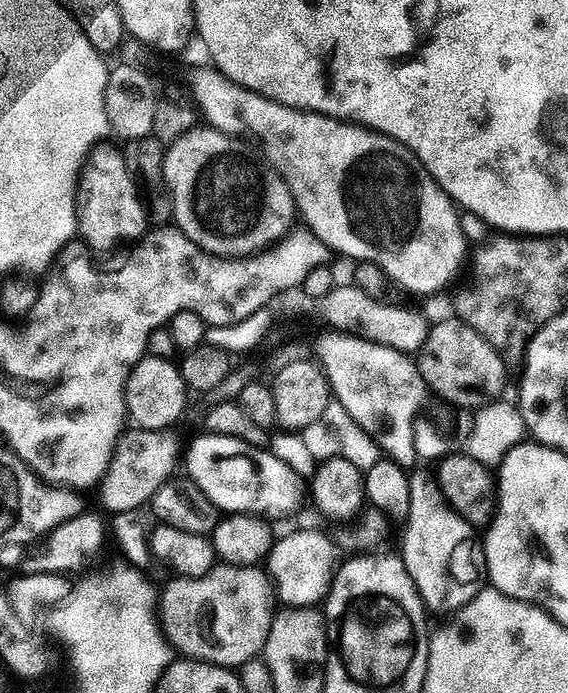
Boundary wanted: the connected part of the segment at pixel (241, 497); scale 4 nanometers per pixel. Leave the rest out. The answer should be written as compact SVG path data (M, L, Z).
M199 434L192 440L192 445L187 445L186 460L188 456L187 479L194 481L220 508L221 513L251 512L265 518L272 516L288 516L300 508L300 503L306 500L305 481L292 469L286 461L280 460L270 450L255 448L238 438L226 438L225 436L213 436L211 434Z

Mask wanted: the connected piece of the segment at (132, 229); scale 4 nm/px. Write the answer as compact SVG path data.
M101 142L88 153L76 182L76 231L97 254L108 254L125 242L135 242L150 228L141 189L132 179L123 151L108 143Z

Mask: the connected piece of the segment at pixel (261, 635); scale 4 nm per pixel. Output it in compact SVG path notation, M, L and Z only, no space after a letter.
M217 563L201 576L176 576L158 596L159 621L164 638L181 657L239 669L264 651L278 597L263 567Z

